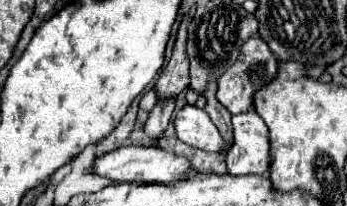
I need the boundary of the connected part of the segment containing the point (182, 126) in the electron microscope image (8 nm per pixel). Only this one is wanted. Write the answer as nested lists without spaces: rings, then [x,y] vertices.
[[[185,105],[175,117],[175,133],[177,137],[197,149],[211,151],[211,153],[225,153],[229,143],[221,137],[217,127],[211,123],[203,109],[193,105]]]

